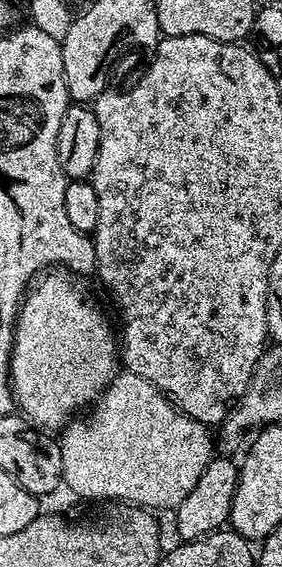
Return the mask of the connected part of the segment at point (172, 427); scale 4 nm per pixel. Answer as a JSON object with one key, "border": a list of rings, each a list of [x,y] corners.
{"border":[[[118,372],[89,412],[88,418],[81,415],[69,421],[59,437],[62,484],[85,499],[173,511],[193,491],[214,456],[208,426],[184,415],[136,373]]]}

